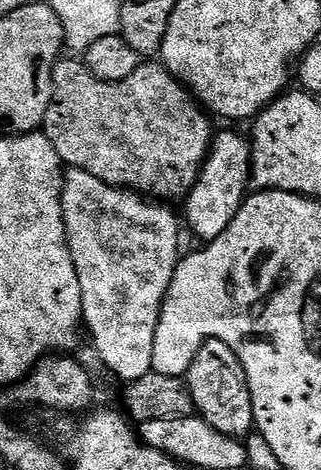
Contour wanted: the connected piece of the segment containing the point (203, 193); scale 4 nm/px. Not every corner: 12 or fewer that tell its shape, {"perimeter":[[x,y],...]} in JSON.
{"perimeter":[[216,131],[185,198],[192,234],[213,241],[248,195],[246,135]]}

